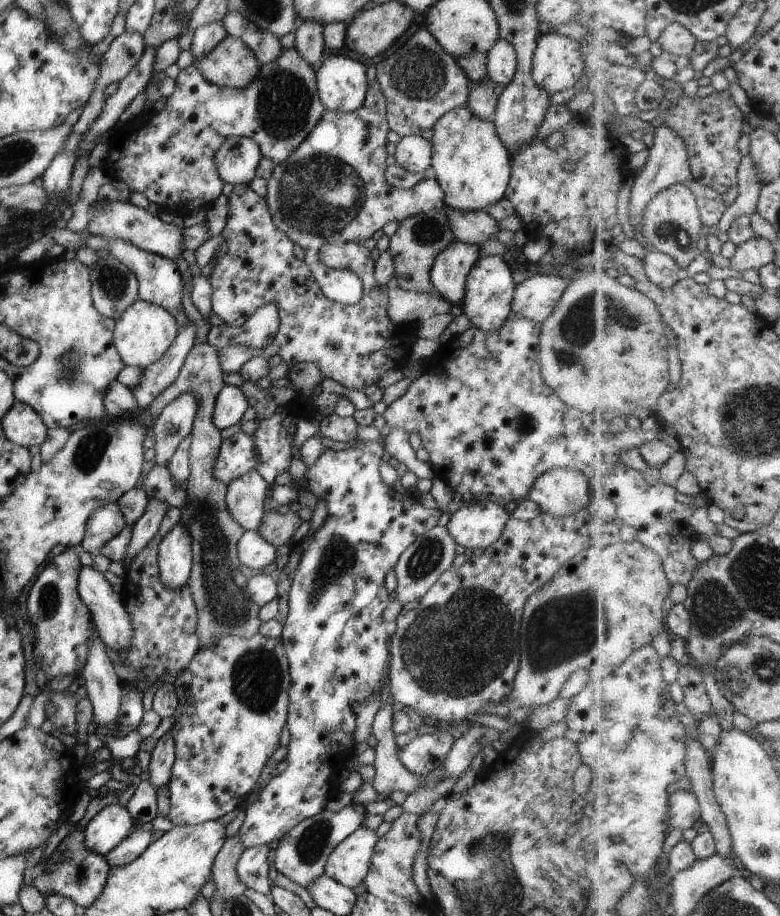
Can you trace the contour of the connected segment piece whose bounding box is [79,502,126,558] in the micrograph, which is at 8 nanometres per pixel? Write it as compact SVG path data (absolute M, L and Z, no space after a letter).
M117 502L101 506L89 514L86 532L79 546L91 558L99 555L103 544L125 526L126 523Z

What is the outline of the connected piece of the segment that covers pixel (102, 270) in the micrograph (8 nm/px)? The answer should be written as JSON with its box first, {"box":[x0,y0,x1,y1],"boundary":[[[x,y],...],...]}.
{"box":[89,257,138,321],"boundary":[[[99,257],[95,263],[89,266],[90,276],[90,296],[98,314],[111,318],[113,321],[119,318],[119,314],[129,306],[135,298],[138,298],[137,278],[135,274],[126,268],[119,260],[115,258]]]}

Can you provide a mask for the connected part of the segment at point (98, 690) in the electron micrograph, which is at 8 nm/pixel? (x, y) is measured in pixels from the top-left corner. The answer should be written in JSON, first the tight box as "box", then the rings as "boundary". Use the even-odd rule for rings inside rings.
{"box":[80,632,121,726],"boundary":[[[97,632],[89,636],[89,650],[80,671],[81,685],[93,707],[93,720],[98,726],[111,726],[119,716],[121,680],[115,674]]]}

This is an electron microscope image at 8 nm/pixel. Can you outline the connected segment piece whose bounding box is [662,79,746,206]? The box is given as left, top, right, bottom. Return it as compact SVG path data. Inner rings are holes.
M664 80L662 88L666 98L669 99L664 124L676 130L677 134L684 138L693 177L704 186L721 194L727 206L731 206L739 197L737 172L742 157L737 144L743 135L741 126L746 115L737 106L737 102L734 102L729 89L701 98L696 95L685 96L683 86L673 80Z

